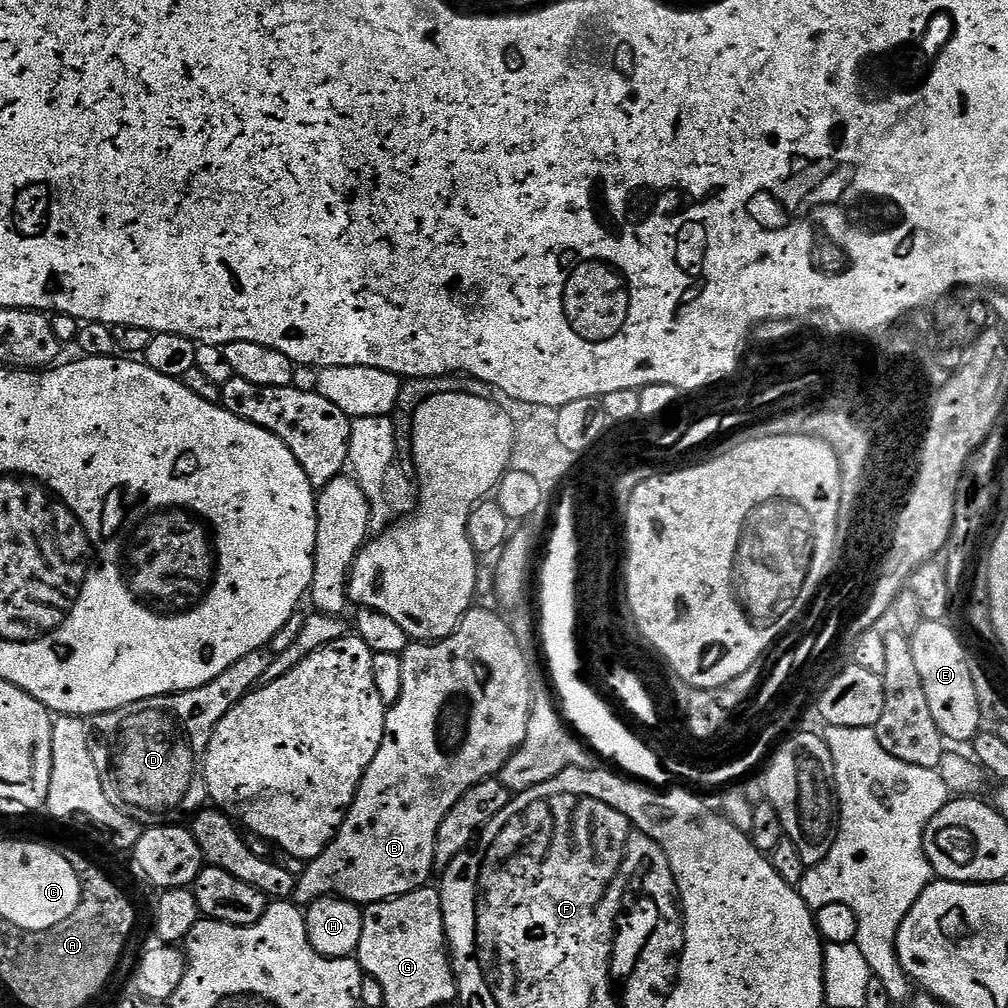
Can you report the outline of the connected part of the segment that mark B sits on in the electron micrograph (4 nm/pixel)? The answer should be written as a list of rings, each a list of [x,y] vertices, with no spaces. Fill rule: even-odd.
[[[473,606],[469,608],[464,617],[460,619],[460,625],[456,627],[444,640],[435,642],[412,642],[408,649],[402,654],[402,694],[398,702],[394,702],[386,712],[384,717],[384,737],[382,746],[378,746],[378,754],[374,754],[374,762],[366,770],[362,782],[358,786],[356,796],[352,799],[352,804],[348,807],[348,812],[344,816],[342,826],[337,830],[336,837],[326,846],[326,850],[318,858],[307,861],[304,873],[299,873],[294,900],[297,905],[307,906],[316,900],[323,900],[326,896],[334,896],[341,900],[351,900],[353,904],[367,906],[377,904],[383,900],[393,900],[396,896],[401,896],[407,892],[413,892],[415,888],[425,887],[428,880],[434,873],[436,863],[436,835],[438,826],[442,826],[442,818],[478,782],[495,777],[500,768],[510,759],[512,753],[522,746],[526,738],[526,730],[530,722],[532,713],[532,702],[534,691],[532,692],[532,672],[528,669],[529,657],[519,648],[511,623],[505,621],[500,616],[495,616],[488,608]]]

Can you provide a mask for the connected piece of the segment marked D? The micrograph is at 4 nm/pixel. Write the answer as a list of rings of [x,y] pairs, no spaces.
[[[263,651],[246,654],[246,658],[238,658],[238,662],[218,674],[218,678],[206,682],[206,686],[170,696],[146,698],[113,712],[102,712],[91,717],[94,766],[98,766],[98,778],[102,778],[106,798],[110,798],[110,802],[114,802],[122,814],[132,820],[139,820],[144,826],[180,822],[183,821],[180,820],[183,816],[188,818],[199,812],[209,799],[208,787],[204,781],[204,755],[210,746],[210,738],[222,717],[230,714],[232,707],[264,680],[266,666],[270,666],[271,661],[272,656]]]

